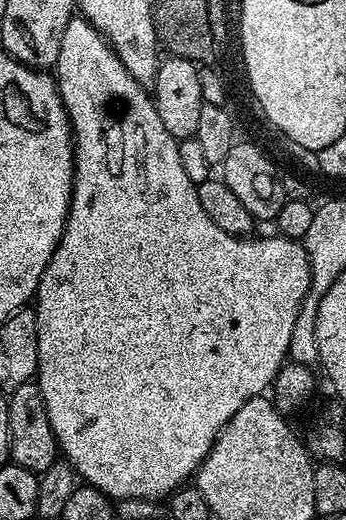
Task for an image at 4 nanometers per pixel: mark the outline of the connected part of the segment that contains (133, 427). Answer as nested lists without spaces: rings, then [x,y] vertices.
[[[81,16],[71,18],[68,28],[64,28],[64,40],[60,40],[60,56],[56,67],[56,81],[58,91],[62,97],[62,103],[66,109],[67,116],[70,117],[70,128],[74,131],[74,192],[70,196],[70,211],[64,224],[64,232],[60,236],[60,244],[56,252],[52,252],[52,260],[48,260],[48,268],[44,268],[44,276],[38,285],[36,295],[36,313],[38,315],[38,373],[36,381],[40,392],[44,396],[44,408],[48,412],[48,420],[52,424],[54,438],[58,442],[58,449],[61,457],[69,462],[75,475],[85,485],[95,486],[100,492],[104,492],[112,500],[118,498],[162,498],[174,493],[180,486],[187,485],[197,475],[198,466],[208,456],[212,444],[218,438],[218,433],[240,412],[240,408],[248,400],[265,395],[271,389],[275,376],[282,369],[287,361],[290,352],[290,341],[292,340],[292,328],[296,328],[296,316],[300,316],[300,308],[304,304],[304,296],[310,287],[310,261],[308,252],[301,241],[293,238],[283,238],[273,236],[274,238],[254,238],[255,236],[239,236],[224,232],[224,228],[212,224],[212,219],[208,217],[208,212],[204,212],[203,206],[200,205],[200,196],[198,187],[195,182],[188,180],[188,172],[184,172],[184,164],[180,164],[180,152],[178,151],[179,139],[172,137],[168,128],[164,128],[164,120],[154,107],[154,100],[151,91],[143,83],[136,81],[124,68],[120,56],[106,38],[96,29],[91,22],[86,21]]]

